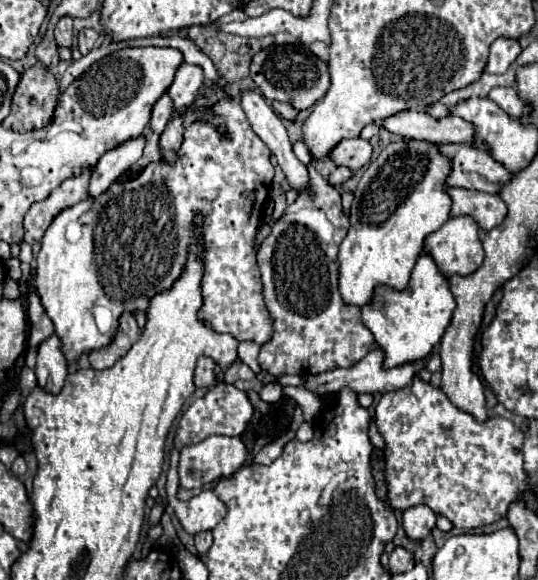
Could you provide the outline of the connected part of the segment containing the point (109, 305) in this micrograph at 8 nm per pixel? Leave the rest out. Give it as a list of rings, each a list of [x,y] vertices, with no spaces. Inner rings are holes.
[[[224,97],[186,125],[178,159],[174,163],[166,159],[150,163],[138,177],[116,181],[100,197],[80,201],[58,213],[42,237],[42,249],[36,257],[36,293],[46,315],[54,323],[54,335],[60,335],[60,343],[64,343],[68,365],[76,363],[84,353],[108,347],[118,331],[120,315],[136,315],[138,311],[146,313],[152,295],[168,291],[168,287],[180,279],[186,267],[188,247],[192,245],[202,247],[198,259],[204,265],[204,303],[198,311],[198,319],[206,327],[212,327],[212,331],[230,333],[238,341],[256,341],[258,345],[268,343],[268,339],[272,339],[272,319],[262,295],[254,245],[266,213],[272,179],[274,165],[270,163],[266,143],[262,143],[250,129],[240,103]],[[198,213],[204,215],[200,229],[194,225]]]

